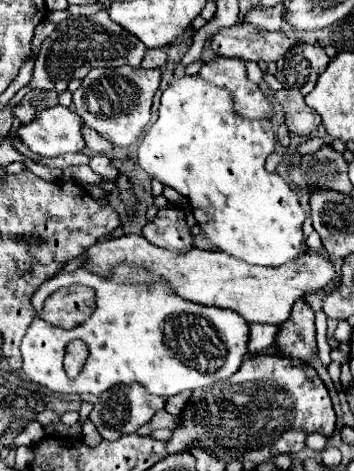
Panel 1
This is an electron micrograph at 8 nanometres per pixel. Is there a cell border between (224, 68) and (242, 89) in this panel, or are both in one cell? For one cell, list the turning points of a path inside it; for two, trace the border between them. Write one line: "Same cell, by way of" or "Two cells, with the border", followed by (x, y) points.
Same cell, by way of (238, 76)

